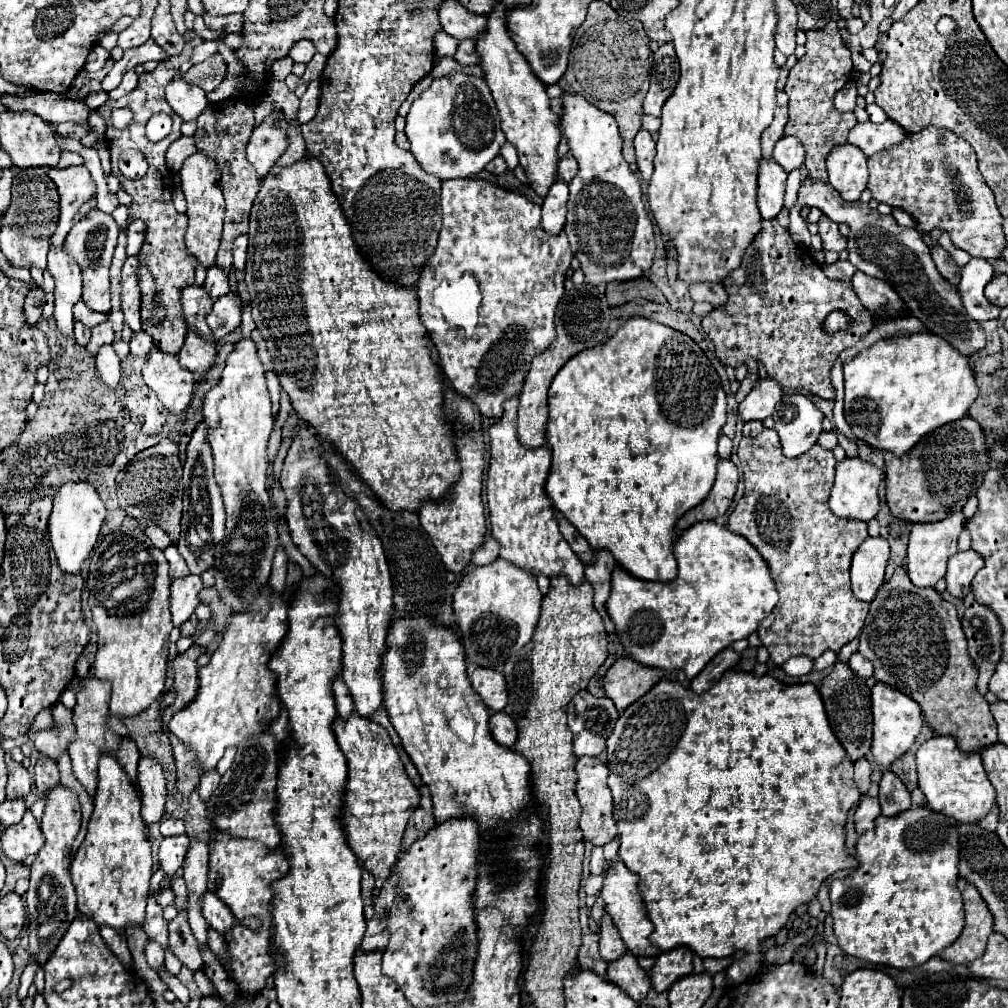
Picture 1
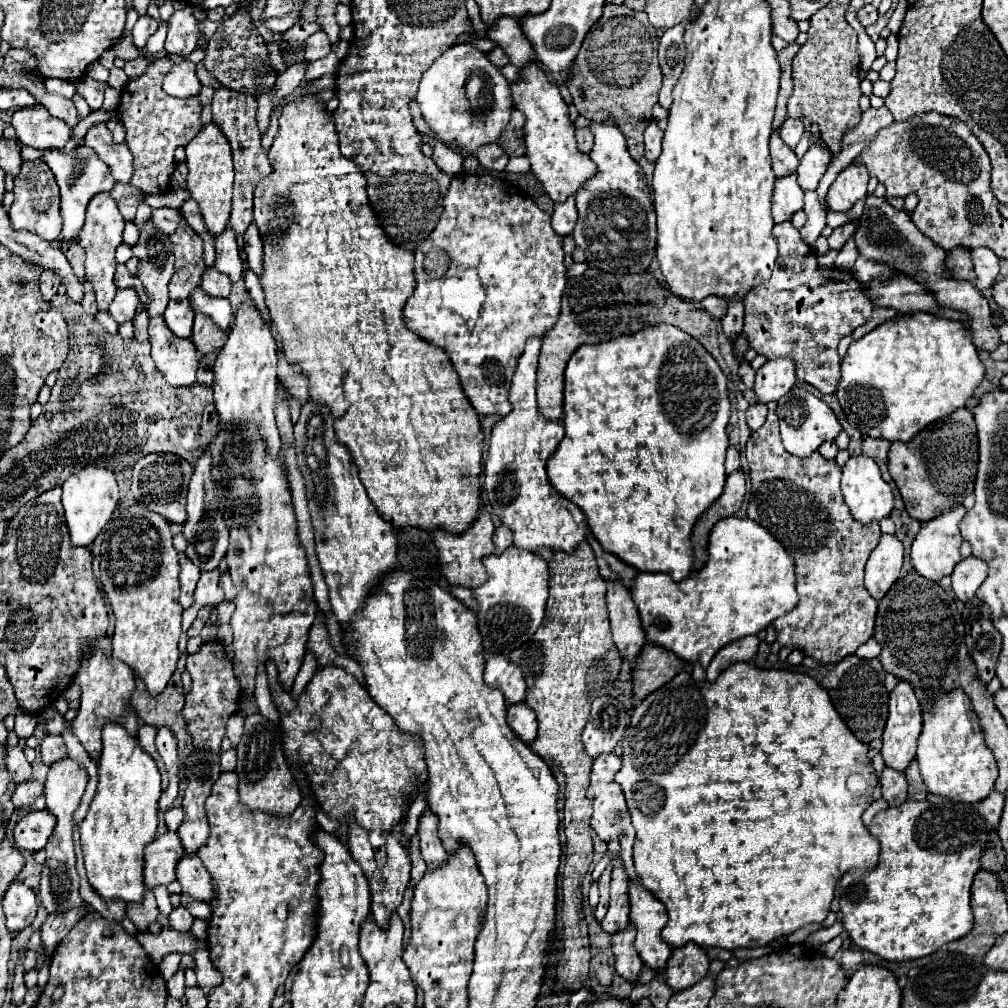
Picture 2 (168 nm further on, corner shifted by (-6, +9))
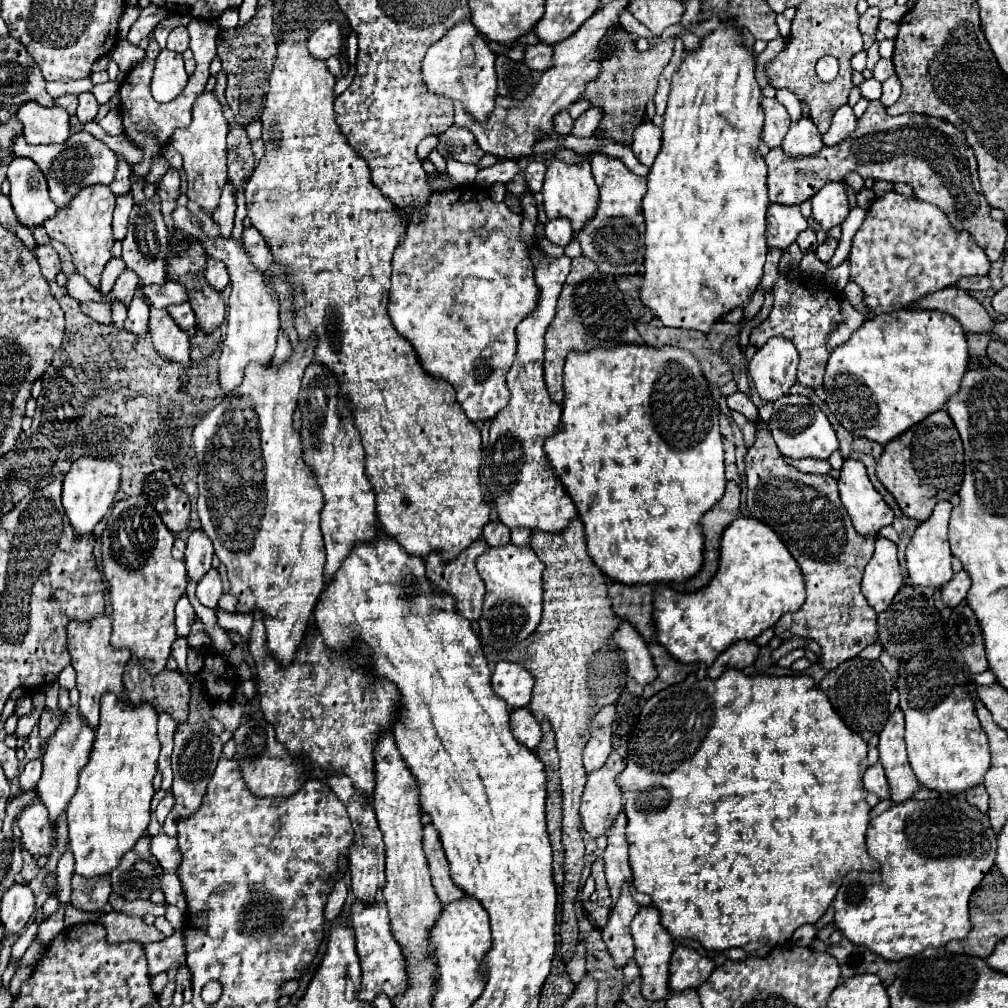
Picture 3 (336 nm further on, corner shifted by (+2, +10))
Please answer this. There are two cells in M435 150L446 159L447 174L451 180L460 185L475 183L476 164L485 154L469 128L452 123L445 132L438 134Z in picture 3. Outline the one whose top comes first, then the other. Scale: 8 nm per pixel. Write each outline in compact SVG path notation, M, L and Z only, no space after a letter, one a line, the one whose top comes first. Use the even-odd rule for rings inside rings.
M451 124L445 132L438 134L438 146L436 151L444 159L458 160L465 164L476 165L485 155L478 146L474 133L469 128Z
M446 159L446 163L447 174L451 180L460 185L475 183L476 173L478 173L476 165L461 163L453 159Z

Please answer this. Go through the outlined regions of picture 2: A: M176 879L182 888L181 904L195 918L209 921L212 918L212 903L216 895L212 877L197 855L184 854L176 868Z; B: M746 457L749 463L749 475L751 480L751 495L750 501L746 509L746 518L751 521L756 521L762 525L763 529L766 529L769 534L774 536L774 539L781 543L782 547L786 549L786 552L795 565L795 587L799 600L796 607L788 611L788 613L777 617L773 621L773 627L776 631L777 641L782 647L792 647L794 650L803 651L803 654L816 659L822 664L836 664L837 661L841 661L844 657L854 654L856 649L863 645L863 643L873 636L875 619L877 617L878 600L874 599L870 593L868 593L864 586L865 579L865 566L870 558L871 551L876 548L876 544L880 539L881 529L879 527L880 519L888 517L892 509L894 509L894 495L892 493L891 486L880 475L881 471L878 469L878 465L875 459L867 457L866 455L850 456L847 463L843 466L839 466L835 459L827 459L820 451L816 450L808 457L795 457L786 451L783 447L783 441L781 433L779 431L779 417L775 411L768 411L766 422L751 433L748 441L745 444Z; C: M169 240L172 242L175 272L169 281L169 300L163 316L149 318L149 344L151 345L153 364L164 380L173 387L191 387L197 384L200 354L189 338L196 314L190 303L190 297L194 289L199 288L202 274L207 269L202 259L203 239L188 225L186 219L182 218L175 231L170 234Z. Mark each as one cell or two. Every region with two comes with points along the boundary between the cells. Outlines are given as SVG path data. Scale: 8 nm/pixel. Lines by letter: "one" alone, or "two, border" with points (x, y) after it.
A: two, border (182, 893), (189, 894), (196, 899), (208, 903)
B: two, border (841, 466), (840, 491), (849, 512), (860, 522), (864, 523), (873, 519), (878, 522)
C: two, border (163, 316), (164, 324), (174, 334), (188, 338)

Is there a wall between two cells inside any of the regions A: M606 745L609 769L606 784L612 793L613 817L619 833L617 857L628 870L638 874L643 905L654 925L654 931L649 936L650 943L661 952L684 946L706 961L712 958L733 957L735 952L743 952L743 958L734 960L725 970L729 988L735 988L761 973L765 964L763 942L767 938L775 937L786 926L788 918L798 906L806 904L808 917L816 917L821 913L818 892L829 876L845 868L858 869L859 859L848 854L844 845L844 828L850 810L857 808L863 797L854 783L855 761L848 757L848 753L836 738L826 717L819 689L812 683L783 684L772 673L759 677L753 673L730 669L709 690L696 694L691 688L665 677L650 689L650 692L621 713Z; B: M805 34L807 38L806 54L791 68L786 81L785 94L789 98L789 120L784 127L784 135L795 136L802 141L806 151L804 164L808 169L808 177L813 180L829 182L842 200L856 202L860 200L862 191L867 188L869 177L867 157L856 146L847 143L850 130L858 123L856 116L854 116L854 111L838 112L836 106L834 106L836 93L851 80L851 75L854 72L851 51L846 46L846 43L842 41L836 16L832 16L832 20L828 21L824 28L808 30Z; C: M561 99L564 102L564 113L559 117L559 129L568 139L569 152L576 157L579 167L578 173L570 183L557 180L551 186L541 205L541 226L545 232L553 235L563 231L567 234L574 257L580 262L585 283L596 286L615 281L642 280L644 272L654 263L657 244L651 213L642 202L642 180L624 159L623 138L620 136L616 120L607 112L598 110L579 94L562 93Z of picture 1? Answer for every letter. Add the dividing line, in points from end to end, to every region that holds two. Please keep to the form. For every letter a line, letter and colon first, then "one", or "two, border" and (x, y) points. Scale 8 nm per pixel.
A: one
B: two, border (847, 143), (842, 143), (829, 152), (825, 162), (828, 181)
C: two, border (569, 183), (566, 207), (564, 230)

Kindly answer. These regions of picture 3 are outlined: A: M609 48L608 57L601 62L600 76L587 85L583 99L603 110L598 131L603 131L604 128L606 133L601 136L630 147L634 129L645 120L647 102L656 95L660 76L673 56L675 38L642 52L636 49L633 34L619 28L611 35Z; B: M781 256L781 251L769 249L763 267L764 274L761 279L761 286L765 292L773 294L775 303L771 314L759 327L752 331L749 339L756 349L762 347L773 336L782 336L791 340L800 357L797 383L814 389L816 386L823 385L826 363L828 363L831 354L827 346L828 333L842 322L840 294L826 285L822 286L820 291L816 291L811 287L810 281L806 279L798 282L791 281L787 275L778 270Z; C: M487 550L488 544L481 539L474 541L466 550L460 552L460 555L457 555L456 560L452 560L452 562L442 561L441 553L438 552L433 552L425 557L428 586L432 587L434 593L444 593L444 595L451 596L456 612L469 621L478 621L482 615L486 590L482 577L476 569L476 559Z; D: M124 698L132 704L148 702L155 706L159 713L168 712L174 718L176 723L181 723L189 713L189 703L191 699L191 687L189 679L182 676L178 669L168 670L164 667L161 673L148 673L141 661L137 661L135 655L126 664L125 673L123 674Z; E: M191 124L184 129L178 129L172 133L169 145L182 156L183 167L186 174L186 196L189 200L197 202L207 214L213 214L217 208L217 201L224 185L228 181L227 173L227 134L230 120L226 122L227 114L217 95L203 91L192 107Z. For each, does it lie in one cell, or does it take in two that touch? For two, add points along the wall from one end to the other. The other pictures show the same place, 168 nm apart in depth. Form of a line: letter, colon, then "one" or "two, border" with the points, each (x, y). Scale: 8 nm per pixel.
A: one
B: one
C: one
D: one
E: one

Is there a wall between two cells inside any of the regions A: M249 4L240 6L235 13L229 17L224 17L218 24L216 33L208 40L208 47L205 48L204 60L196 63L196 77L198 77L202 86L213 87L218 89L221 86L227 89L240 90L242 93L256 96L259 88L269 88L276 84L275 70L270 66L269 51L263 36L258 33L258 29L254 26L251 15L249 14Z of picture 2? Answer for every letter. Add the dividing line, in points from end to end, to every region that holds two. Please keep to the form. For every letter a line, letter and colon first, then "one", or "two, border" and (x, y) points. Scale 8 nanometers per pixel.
A: two, border (202, 61), (205, 69), (223, 85)

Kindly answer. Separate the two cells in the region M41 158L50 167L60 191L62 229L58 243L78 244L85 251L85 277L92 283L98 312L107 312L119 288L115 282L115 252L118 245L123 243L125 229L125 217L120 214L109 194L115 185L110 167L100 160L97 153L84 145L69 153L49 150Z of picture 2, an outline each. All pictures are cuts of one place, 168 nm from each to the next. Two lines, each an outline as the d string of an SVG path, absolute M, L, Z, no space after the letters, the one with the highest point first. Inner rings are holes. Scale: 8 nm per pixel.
M81 145L72 149L69 153L62 153L59 150L49 150L43 157L44 162L50 167L51 173L54 174L60 191L60 216L61 216L61 238L59 245L77 244L77 235L79 235L82 226L84 226L86 210L90 200L95 195L109 192L115 185L115 180L110 171L110 167L102 162L89 147Z
M109 192L95 195L87 207L84 226L77 235L77 244L85 251L85 277L92 283L98 312L107 312L118 292L119 287L115 282L115 252L118 245L123 243L124 229L125 217L120 214Z

